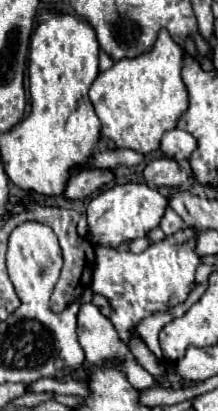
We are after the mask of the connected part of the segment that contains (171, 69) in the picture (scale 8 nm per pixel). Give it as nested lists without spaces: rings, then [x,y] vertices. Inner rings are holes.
[[[160,29],[154,47],[148,53],[142,53],[134,59],[120,59],[108,71],[100,71],[94,83],[90,85],[90,101],[96,109],[96,115],[102,121],[102,135],[114,141],[118,147],[134,149],[142,155],[154,155],[160,149],[160,139],[164,131],[176,127],[180,115],[188,109],[188,91],[182,81],[182,65],[186,51],[170,37],[166,29]]]

